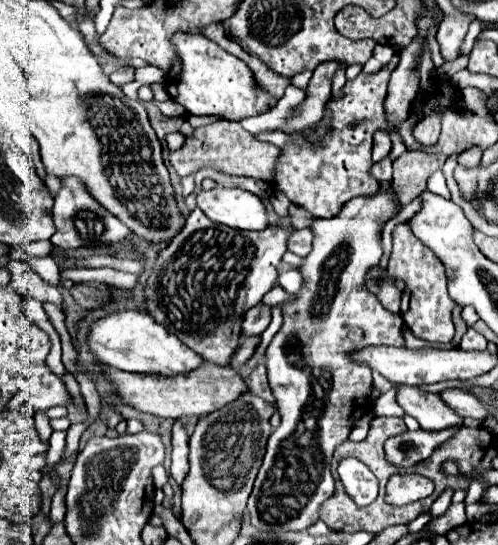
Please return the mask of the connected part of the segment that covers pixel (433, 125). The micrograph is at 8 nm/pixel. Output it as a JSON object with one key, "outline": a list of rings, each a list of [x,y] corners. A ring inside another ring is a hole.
{"outline":[[[431,114],[419,120],[419,124],[413,128],[413,136],[421,146],[432,147],[437,144],[441,134],[441,114]]]}

